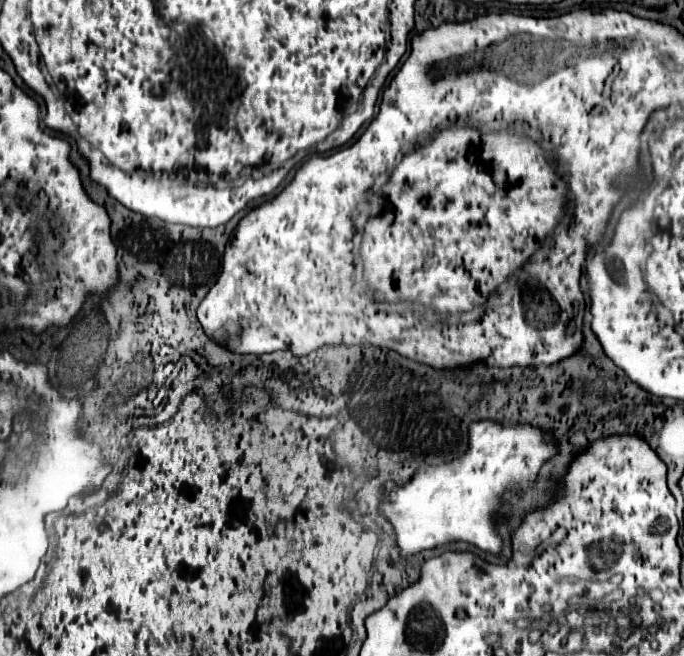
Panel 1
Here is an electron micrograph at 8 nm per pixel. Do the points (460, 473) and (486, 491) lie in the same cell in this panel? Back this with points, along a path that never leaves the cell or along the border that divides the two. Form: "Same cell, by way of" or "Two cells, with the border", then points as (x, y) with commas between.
Same cell, by way of (473, 483)

